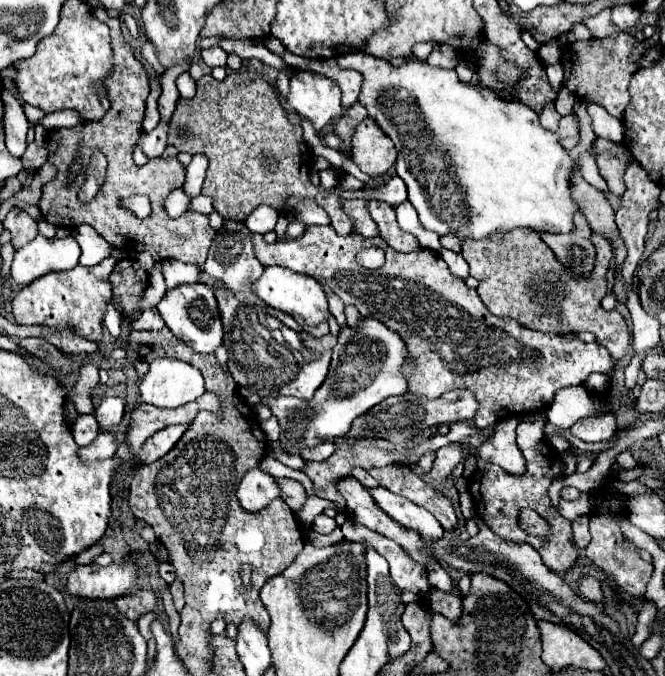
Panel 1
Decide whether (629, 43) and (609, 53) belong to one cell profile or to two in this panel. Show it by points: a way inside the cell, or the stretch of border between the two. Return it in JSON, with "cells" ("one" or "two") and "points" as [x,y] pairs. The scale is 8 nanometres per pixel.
{"cells":"one","points":[[621,48]]}

